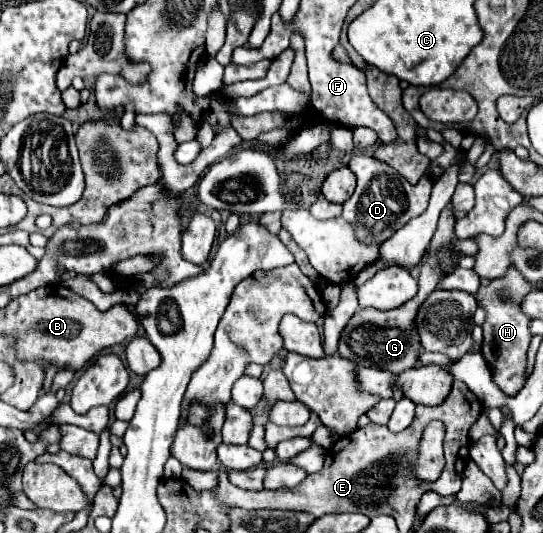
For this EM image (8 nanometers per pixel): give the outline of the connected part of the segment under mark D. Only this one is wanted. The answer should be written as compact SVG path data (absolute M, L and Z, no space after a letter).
M359 150L349 160L349 170L357 176L357 188L353 196L343 204L343 218L353 226L355 236L363 244L383 244L399 228L403 228L413 216L421 216L427 210L431 194L431 178L423 176L417 184L409 184L399 172L377 158L363 156Z

